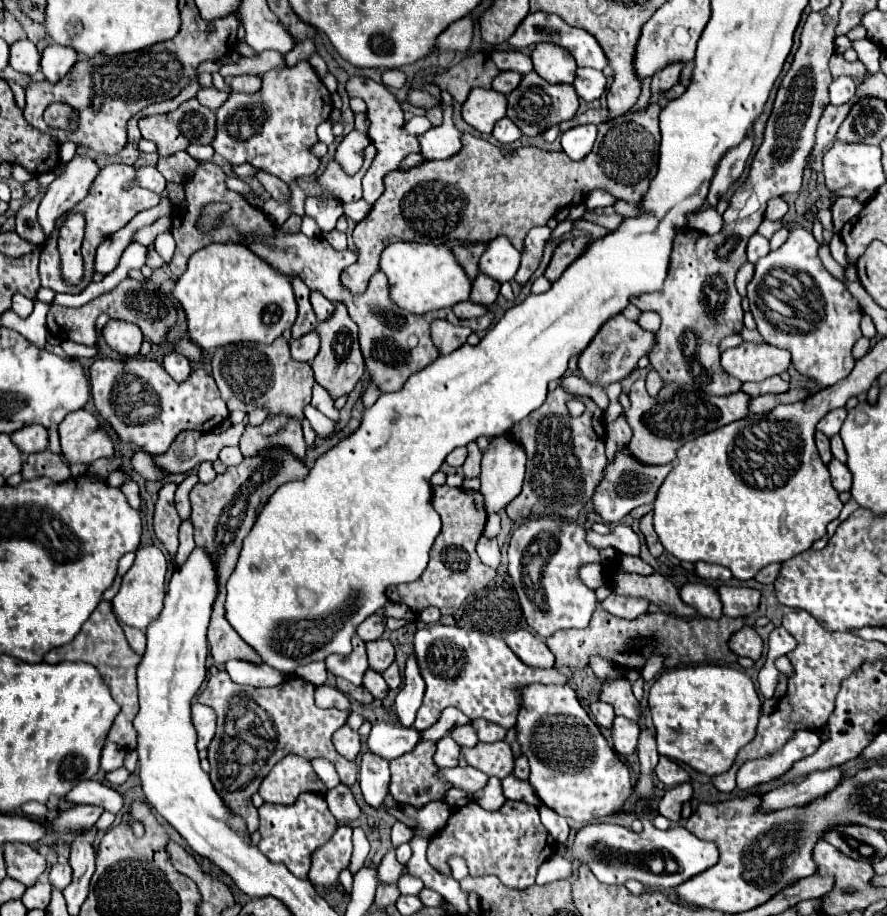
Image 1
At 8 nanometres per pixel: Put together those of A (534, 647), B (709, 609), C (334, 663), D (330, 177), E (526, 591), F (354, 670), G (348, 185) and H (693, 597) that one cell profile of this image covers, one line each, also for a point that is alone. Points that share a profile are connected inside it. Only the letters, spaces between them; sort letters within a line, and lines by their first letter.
A
B H
C F
D G
E

